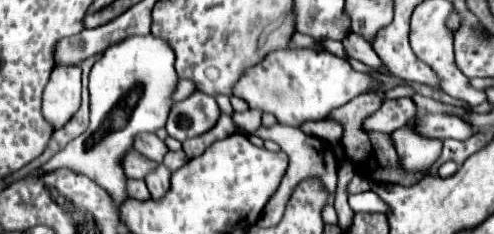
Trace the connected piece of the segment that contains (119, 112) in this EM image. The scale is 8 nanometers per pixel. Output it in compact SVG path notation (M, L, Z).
M152 34L130 36L130 38L110 46L102 54L102 58L96 60L96 64L90 70L90 126L88 126L88 130L82 136L78 136L76 140L72 140L64 150L60 150L56 156L52 156L52 160L48 160L38 170L48 172L48 170L56 170L56 168L72 168L76 172L82 172L82 174L90 176L94 182L98 182L98 186L102 186L114 198L114 204L120 206L120 202L128 196L126 194L126 176L122 172L120 160L132 148L134 136L138 132L156 132L158 128L164 128L168 112L174 104L172 94L174 94L176 84L178 84L178 74L174 70L174 52L164 40L154 38Z

